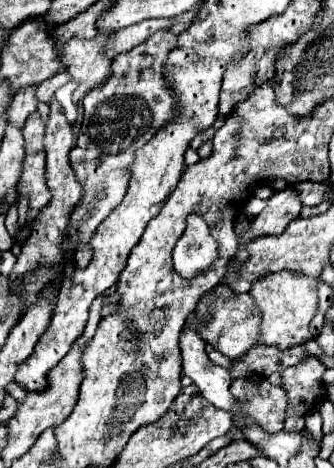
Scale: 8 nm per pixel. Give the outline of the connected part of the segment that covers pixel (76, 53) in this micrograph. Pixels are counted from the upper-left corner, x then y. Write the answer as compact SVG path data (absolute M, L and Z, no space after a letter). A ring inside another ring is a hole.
M99 32L93 40L81 40L81 38L71 38L69 42L63 44L63 66L65 70L71 74L71 80L77 82L77 90L73 92L73 100L75 104L89 92L93 90L95 86L103 84L109 76L109 70L111 70L111 60L107 60L101 50L107 42L107 38L111 36L111 32Z

